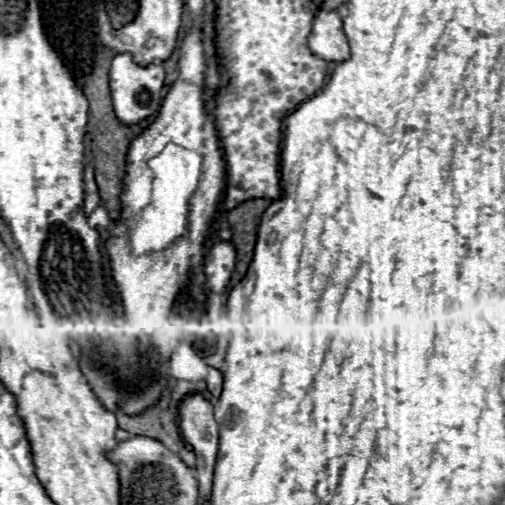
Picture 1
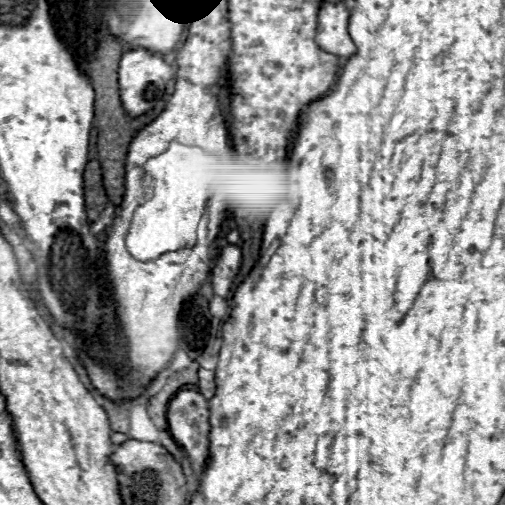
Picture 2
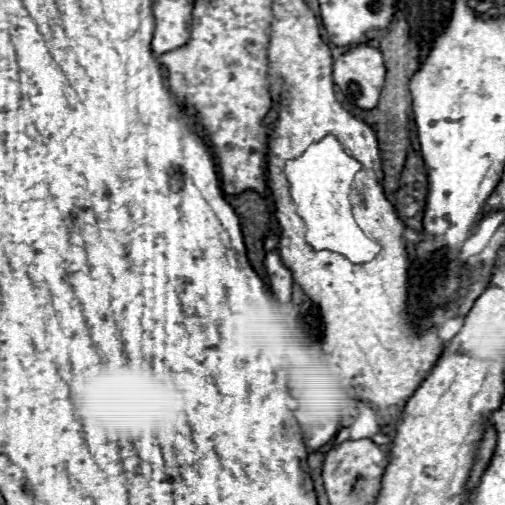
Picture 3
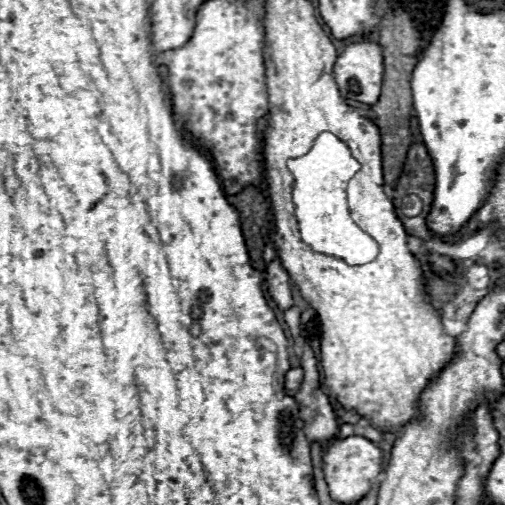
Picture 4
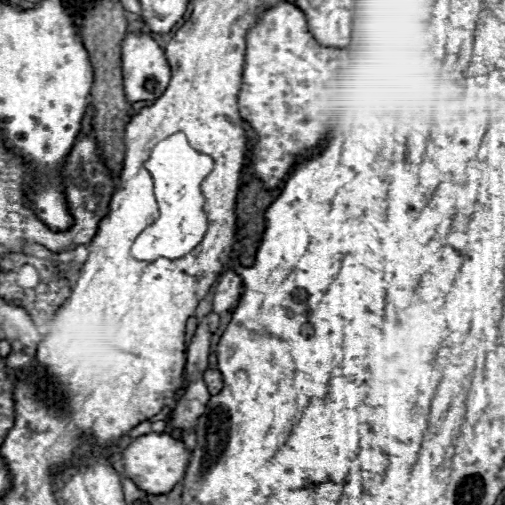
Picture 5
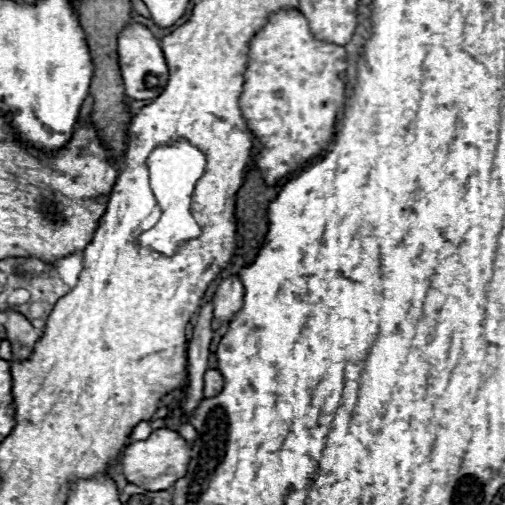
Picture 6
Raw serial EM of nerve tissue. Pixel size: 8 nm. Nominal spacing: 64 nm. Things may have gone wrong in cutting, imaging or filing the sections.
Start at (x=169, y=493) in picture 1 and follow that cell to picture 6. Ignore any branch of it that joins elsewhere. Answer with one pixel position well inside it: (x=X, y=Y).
(x=157, y=463)

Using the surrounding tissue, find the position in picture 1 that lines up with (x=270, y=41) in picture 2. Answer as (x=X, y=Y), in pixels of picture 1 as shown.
(x=263, y=42)

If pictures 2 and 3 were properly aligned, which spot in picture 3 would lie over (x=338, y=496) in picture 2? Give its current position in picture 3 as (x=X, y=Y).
(x=166, y=496)

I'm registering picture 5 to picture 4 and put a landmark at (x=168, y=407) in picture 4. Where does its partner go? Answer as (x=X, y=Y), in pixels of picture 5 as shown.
(x=336, y=407)

